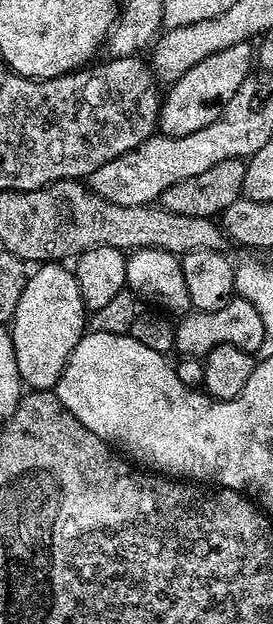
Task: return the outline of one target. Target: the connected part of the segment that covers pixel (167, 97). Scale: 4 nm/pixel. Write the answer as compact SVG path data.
M248 41L235 43L235 47L223 47L223 51L215 51L215 55L207 55L203 63L195 63L178 81L172 82L168 86L169 90L164 90L161 98L161 113L157 117L157 127L160 136L178 137L179 135L191 135L194 131L199 131L202 127L208 127L209 124L215 123L223 111L223 107L243 87L245 81L250 80L249 71L255 67L255 49Z

